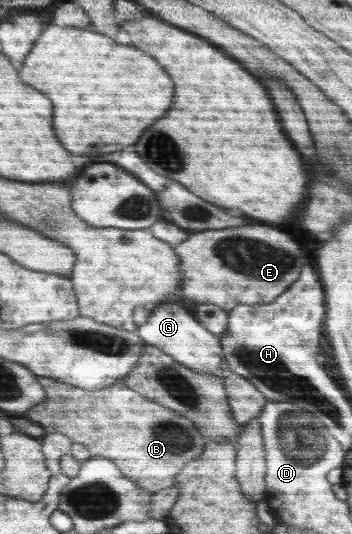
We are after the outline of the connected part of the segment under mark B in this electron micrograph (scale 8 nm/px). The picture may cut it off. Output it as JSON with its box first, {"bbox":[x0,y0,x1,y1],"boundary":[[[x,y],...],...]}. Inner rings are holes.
{"bbox":[25,376,207,494],"boundary":[[[38,376],[38,381],[45,389],[45,398],[25,412],[25,416],[39,423],[47,433],[64,434],[72,443],[87,446],[93,457],[117,460],[120,471],[147,494],[173,487],[177,472],[199,458],[207,443],[188,418],[139,396],[122,382],[87,390],[42,376]]]}

